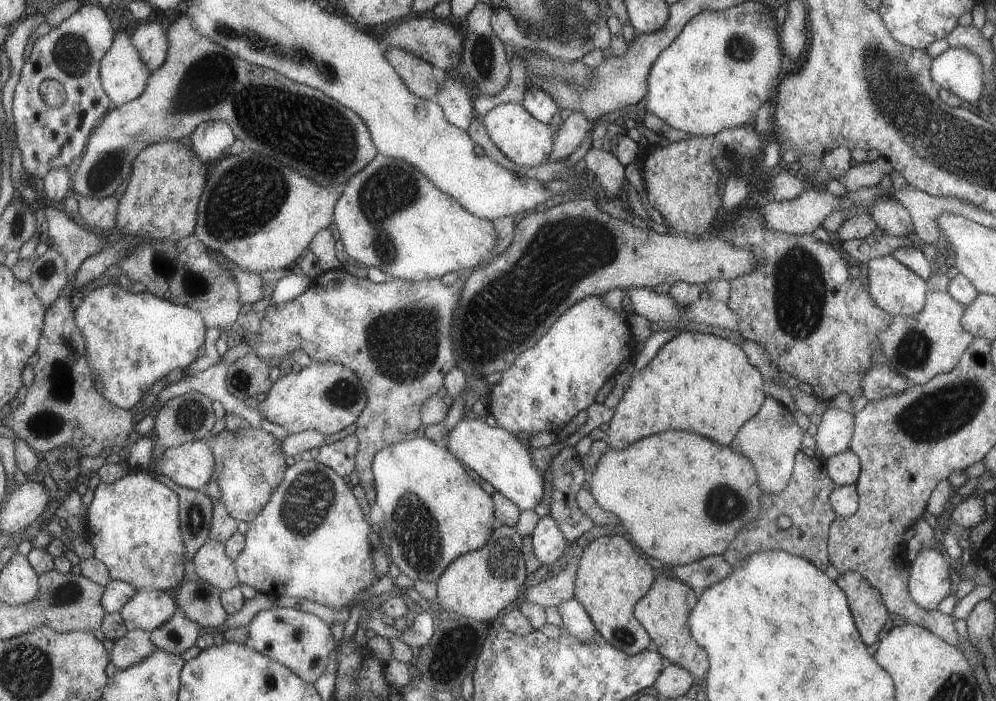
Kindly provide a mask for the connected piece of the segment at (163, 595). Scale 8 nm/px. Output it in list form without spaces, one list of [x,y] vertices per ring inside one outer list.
[[[142,588],[125,602],[125,608],[120,613],[125,619],[127,631],[141,629],[150,633],[161,628],[161,624],[165,624],[176,609],[175,601],[164,590]]]

